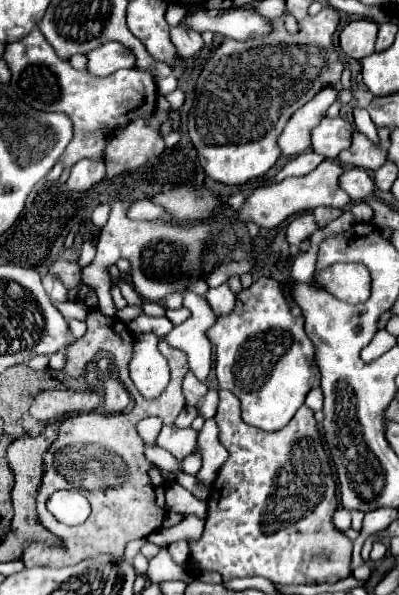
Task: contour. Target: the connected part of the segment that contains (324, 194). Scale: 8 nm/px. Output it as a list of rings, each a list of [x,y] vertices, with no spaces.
[[[324,160],[320,162],[310,174],[302,176],[302,178],[286,178],[282,182],[276,184],[266,184],[266,186],[258,186],[246,200],[246,204],[236,212],[240,222],[256,222],[260,228],[276,228],[278,224],[282,224],[288,216],[298,214],[298,212],[306,212],[306,210],[314,210],[316,206],[334,206],[334,208],[344,208],[350,204],[350,196],[338,188],[338,178],[342,174],[342,166],[336,160]]]

